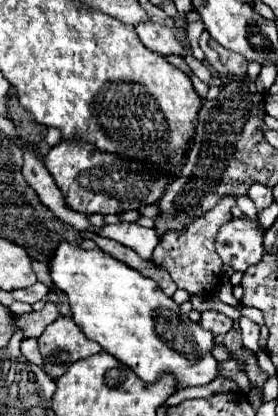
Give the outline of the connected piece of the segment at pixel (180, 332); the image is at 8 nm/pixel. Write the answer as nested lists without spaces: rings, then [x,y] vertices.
[[[69,243],[57,245],[53,257],[49,259],[49,273],[55,287],[69,297],[73,321],[85,333],[85,337],[97,341],[107,353],[129,365],[143,381],[155,383],[163,373],[175,375],[179,387],[207,385],[215,379],[217,361],[211,355],[211,349],[215,345],[213,333],[207,333],[199,323],[193,323],[187,315],[183,315],[179,311],[179,305],[171,297],[167,297],[155,281],[143,277],[139,271],[127,267],[101,249],[83,249]]]

